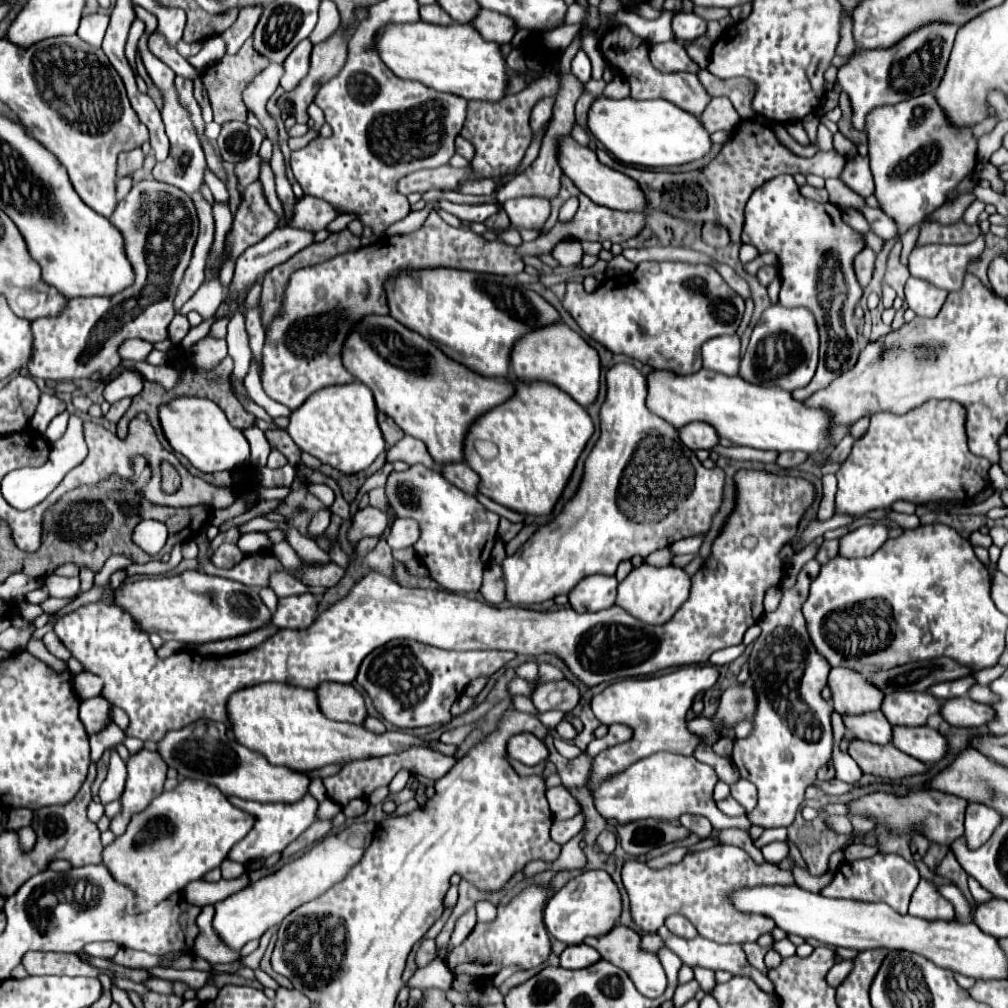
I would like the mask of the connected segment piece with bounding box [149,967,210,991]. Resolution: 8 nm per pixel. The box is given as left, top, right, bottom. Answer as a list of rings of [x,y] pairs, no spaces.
[[[153,967],[153,969],[149,969],[151,973],[155,973],[157,977],[161,977],[161,979],[167,979],[167,981],[175,981],[175,979],[179,979],[179,981],[183,981],[183,983],[187,983],[191,989],[201,989],[203,985],[205,985],[205,981],[209,977],[210,973],[198,970],[176,970],[176,969],[163,969],[163,967]]]

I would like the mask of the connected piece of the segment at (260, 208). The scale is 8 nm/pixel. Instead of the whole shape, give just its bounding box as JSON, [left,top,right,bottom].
[205,181,277,281]

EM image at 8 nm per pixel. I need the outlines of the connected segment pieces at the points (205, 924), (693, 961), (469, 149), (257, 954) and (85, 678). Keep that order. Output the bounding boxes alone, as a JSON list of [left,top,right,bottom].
[[193,907,241,963],[657,927,777,1003],[455,137,473,161],[241,933,271,969],[75,671,101,699]]

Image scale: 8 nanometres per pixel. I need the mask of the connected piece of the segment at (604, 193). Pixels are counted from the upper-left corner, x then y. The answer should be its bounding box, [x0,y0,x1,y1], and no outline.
[557,135,647,211]

